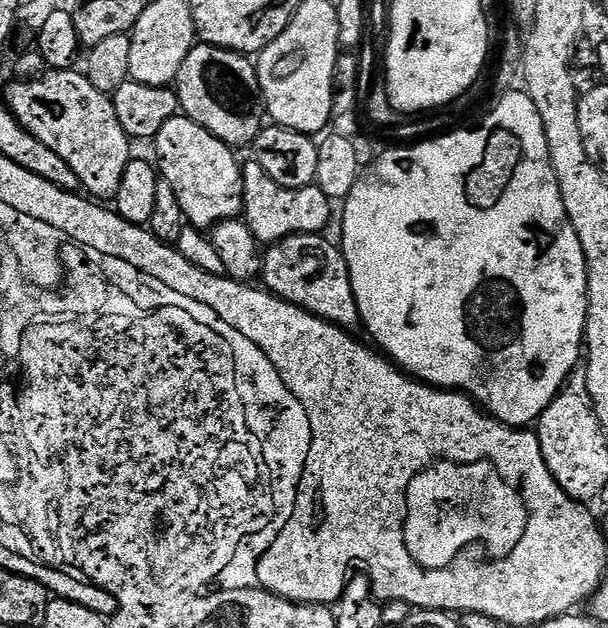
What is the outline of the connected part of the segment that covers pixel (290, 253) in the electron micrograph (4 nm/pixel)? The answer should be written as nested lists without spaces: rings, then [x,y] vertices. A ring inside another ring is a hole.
[[[293,234],[273,243],[263,255],[261,279],[269,292],[305,308],[334,326],[358,326],[358,305],[352,292],[351,274],[341,249],[329,245],[322,235]]]

